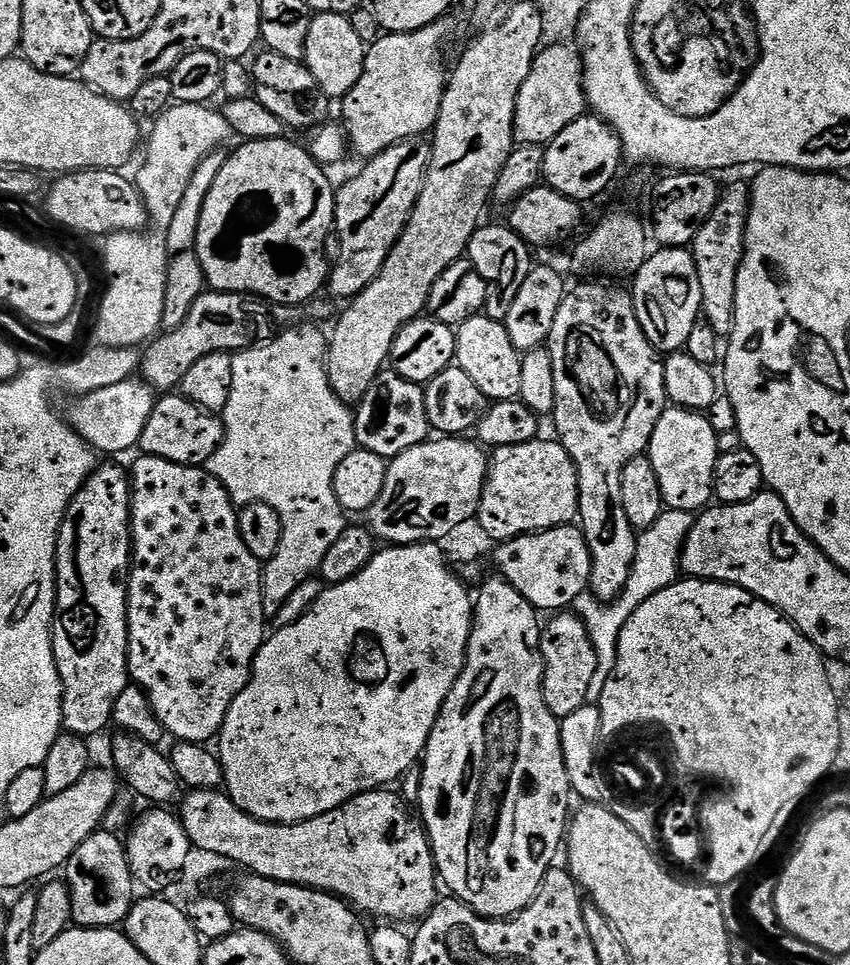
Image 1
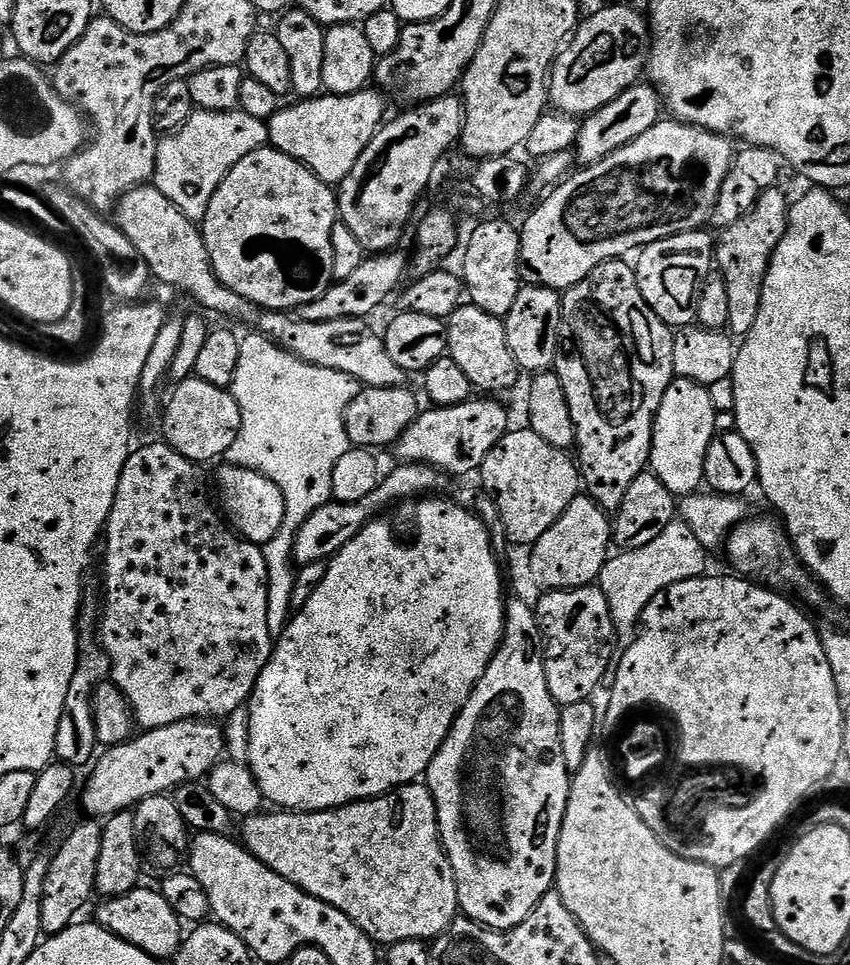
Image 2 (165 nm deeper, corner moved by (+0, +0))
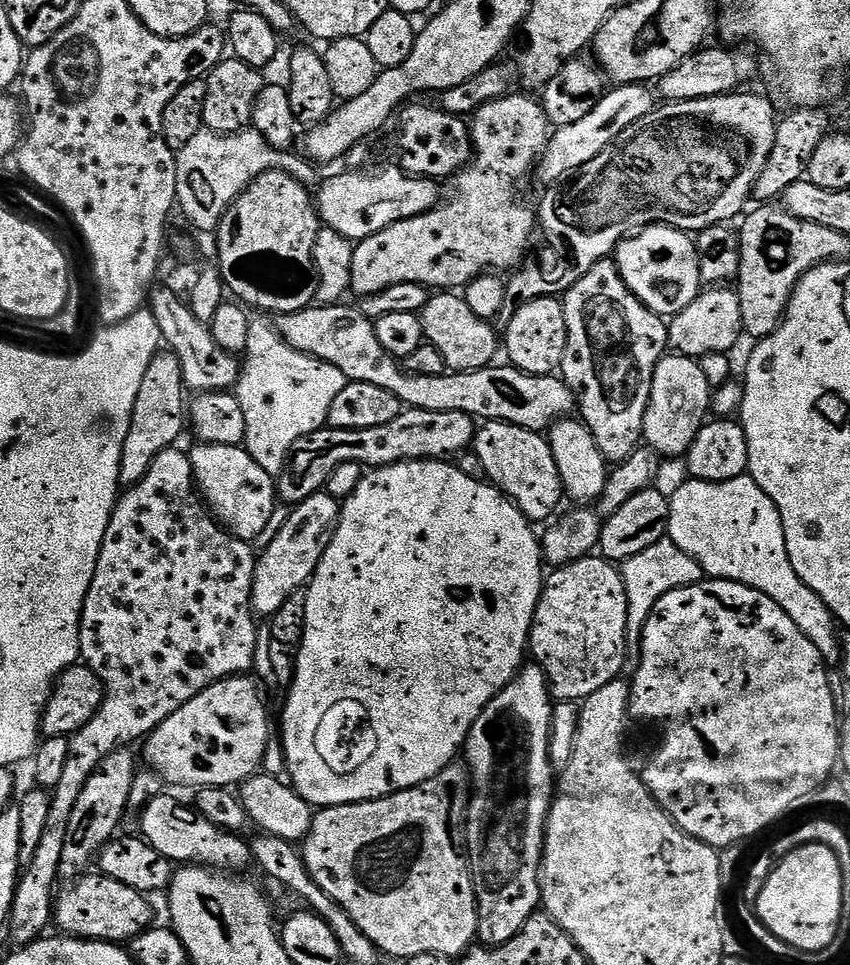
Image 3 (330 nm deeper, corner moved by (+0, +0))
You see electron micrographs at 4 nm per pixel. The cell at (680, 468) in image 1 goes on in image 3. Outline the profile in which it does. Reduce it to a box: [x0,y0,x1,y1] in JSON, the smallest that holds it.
[643,354,713,458]

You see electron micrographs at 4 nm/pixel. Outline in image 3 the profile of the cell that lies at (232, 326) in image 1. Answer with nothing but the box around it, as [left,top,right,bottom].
[350,94,550,298]

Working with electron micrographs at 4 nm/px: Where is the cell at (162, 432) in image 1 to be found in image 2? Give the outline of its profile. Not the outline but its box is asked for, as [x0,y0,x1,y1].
[162,378,242,466]

